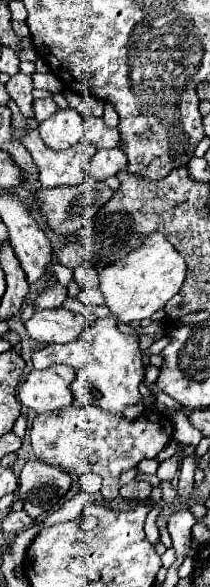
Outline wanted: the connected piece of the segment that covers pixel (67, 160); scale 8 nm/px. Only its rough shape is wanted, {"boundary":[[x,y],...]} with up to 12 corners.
{"boundary":[[38,131],[22,143],[44,189],[78,185],[96,147],[76,143],[52,151]]}

